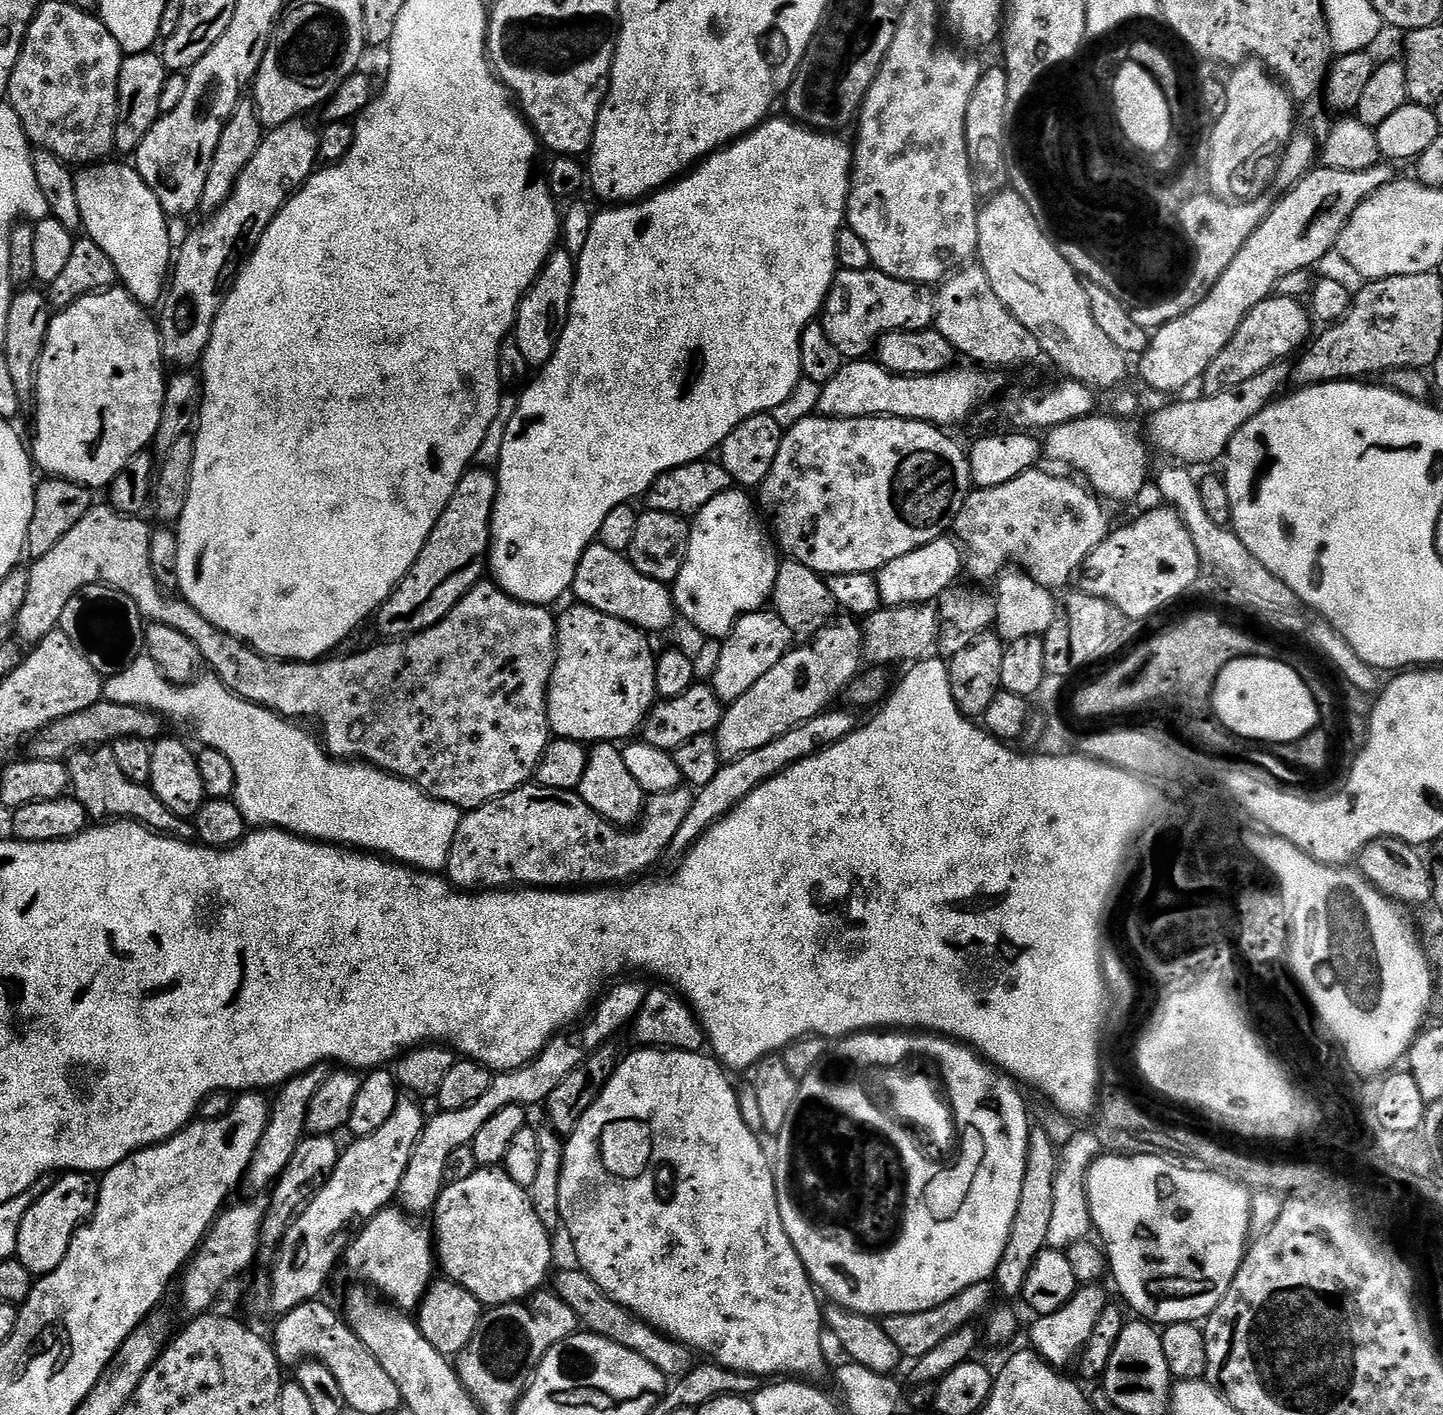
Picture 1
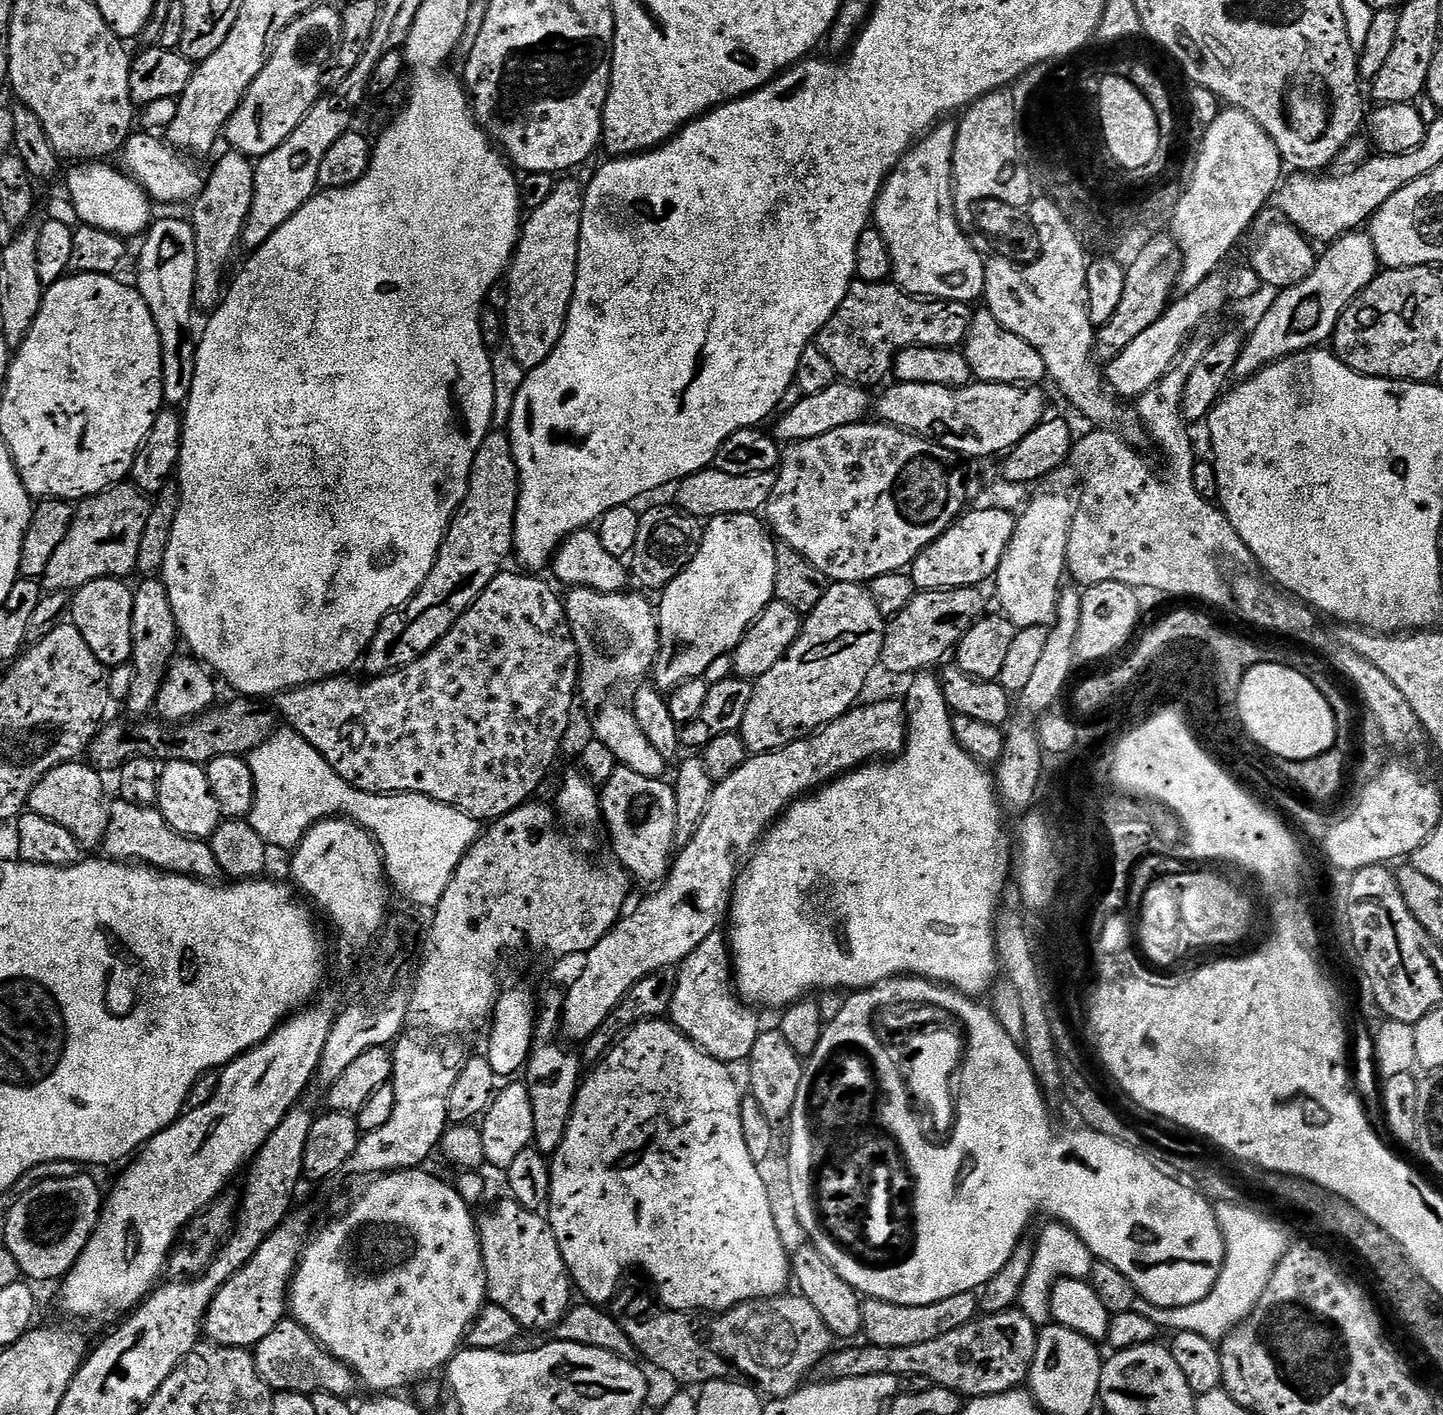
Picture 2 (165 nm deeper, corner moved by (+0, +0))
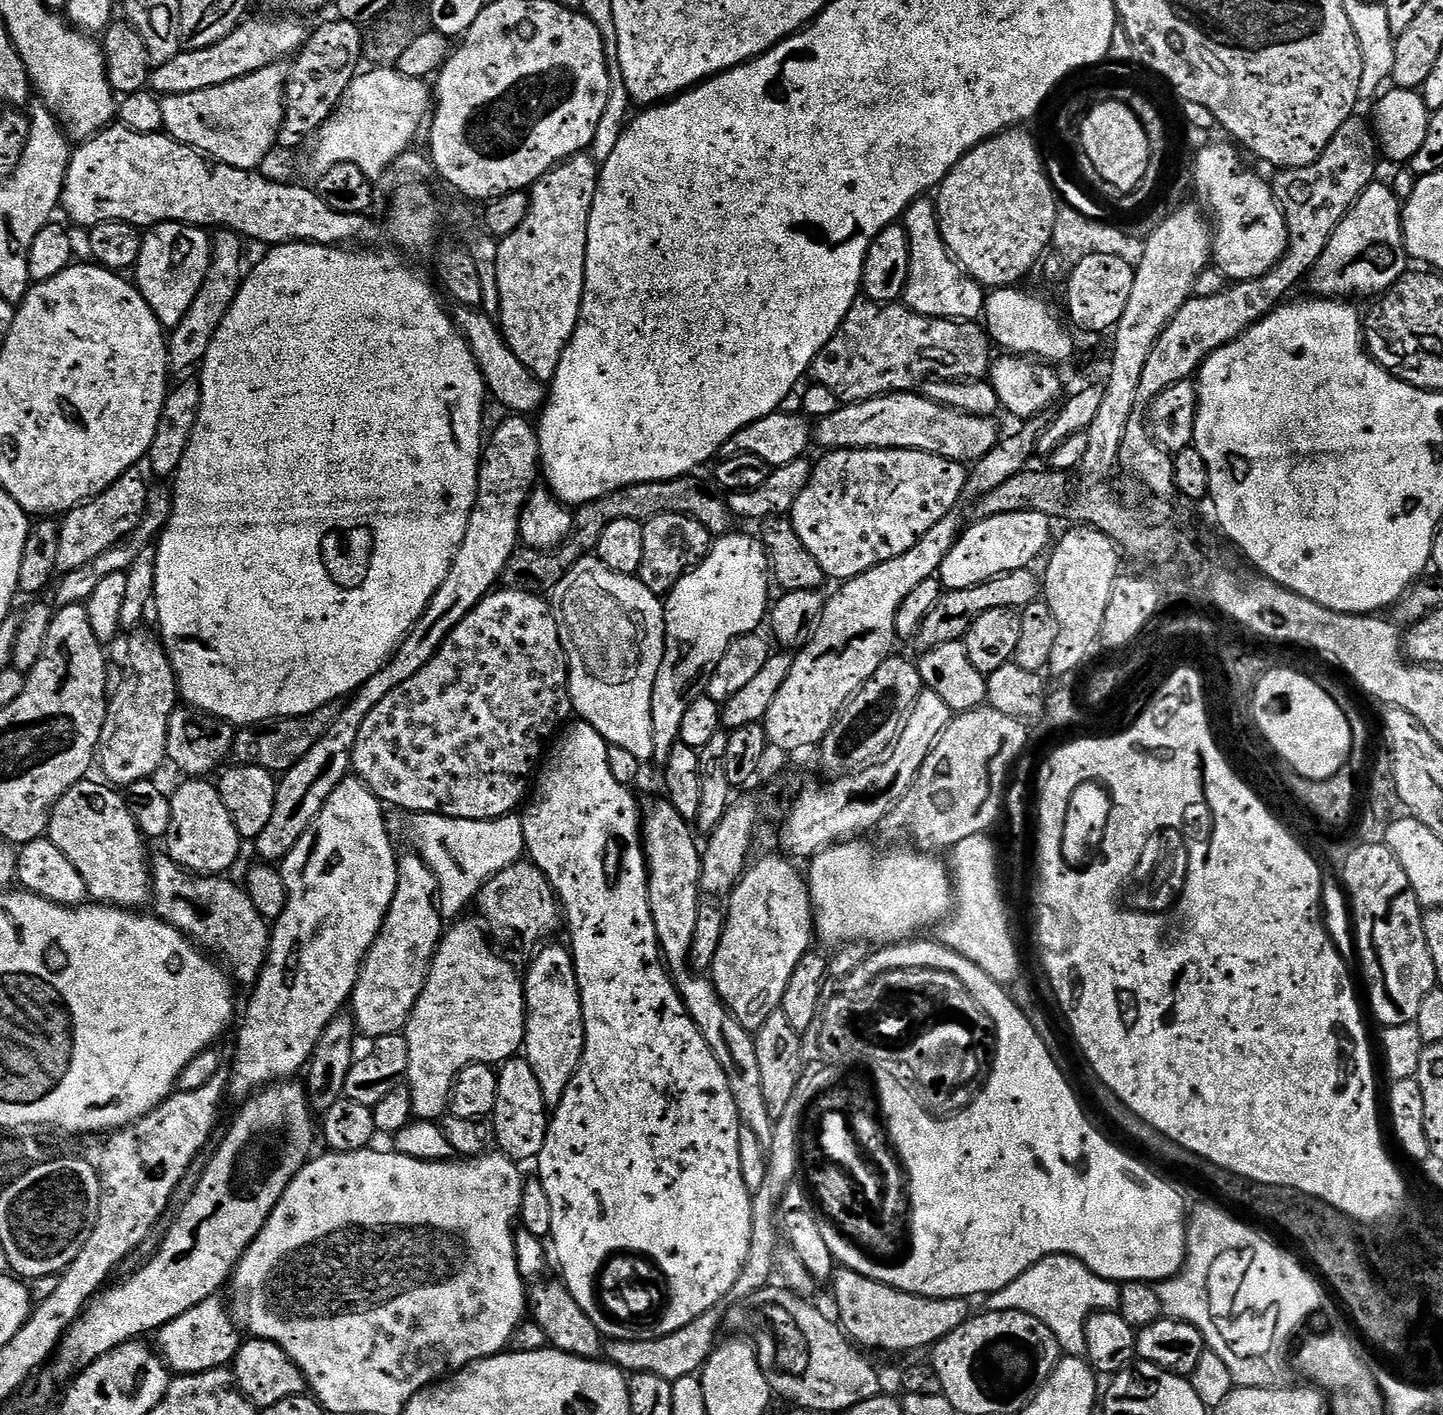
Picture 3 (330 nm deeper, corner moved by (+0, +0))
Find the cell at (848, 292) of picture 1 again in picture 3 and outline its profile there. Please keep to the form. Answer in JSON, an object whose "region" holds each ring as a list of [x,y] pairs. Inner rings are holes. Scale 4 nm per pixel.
{"region":[[[860,298],[857,299],[856,303],[853,304],[852,309],[846,314],[842,326],[838,326],[834,338],[830,338],[830,342],[826,342],[826,346],[822,346],[822,350],[814,358],[814,362],[810,369],[810,376],[815,383],[826,386],[843,403],[861,404],[863,400],[869,400],[875,396],[886,396],[889,392],[911,392],[917,386],[923,385],[924,381],[929,378],[935,378],[937,380],[951,380],[953,382],[985,379],[985,377],[989,375],[990,365],[993,359],[994,345],[987,331],[985,331],[977,321],[941,320],[938,316],[923,316],[922,314],[913,312],[911,308],[900,302],[894,304],[875,304],[873,300]]]}

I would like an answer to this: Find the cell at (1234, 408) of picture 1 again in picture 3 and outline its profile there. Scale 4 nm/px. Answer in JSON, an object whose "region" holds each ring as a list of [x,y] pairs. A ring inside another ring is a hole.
{"region":[[[1373,182],[1338,222],[1322,258],[1306,277],[1306,285],[1316,298],[1379,297],[1400,281],[1410,268],[1410,257],[1404,250],[1402,200],[1386,185]]]}

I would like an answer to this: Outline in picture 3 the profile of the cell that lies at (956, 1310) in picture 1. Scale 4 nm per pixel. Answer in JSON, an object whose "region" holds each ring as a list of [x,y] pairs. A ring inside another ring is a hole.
{"region":[[[840,1266],[833,1272],[830,1281],[832,1296],[836,1299],[838,1323],[844,1335],[861,1349],[877,1348],[880,1352],[916,1352],[919,1348],[931,1349],[933,1345],[952,1334],[970,1317],[969,1301],[964,1298],[926,1298],[886,1286],[874,1278],[866,1278],[854,1270]]]}

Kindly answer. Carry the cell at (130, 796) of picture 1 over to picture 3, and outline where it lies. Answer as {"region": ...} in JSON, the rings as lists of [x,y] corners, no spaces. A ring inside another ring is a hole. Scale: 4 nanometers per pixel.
{"region":[[[166,854],[153,855],[150,860],[150,896],[154,904],[156,900],[155,915],[159,919],[165,920],[170,926],[177,928],[179,932],[183,932],[185,937],[193,941],[197,948],[208,954],[215,953],[226,965],[233,981],[239,987],[241,984],[245,990],[251,990],[256,987],[260,971],[264,968],[264,960],[268,956],[270,924],[262,914],[258,914],[258,910],[254,910],[254,902],[250,902],[247,891],[241,885],[239,888],[234,881],[224,879],[228,878],[223,875],[193,874],[182,865],[176,864]]]}

